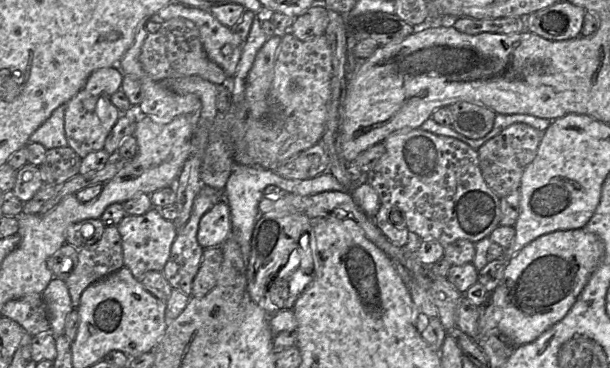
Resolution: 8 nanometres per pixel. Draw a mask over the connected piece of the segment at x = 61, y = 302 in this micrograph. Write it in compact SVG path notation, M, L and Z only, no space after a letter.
M53 278L42 298L49 317L50 332L55 337L64 334L67 317L74 309L65 281Z

